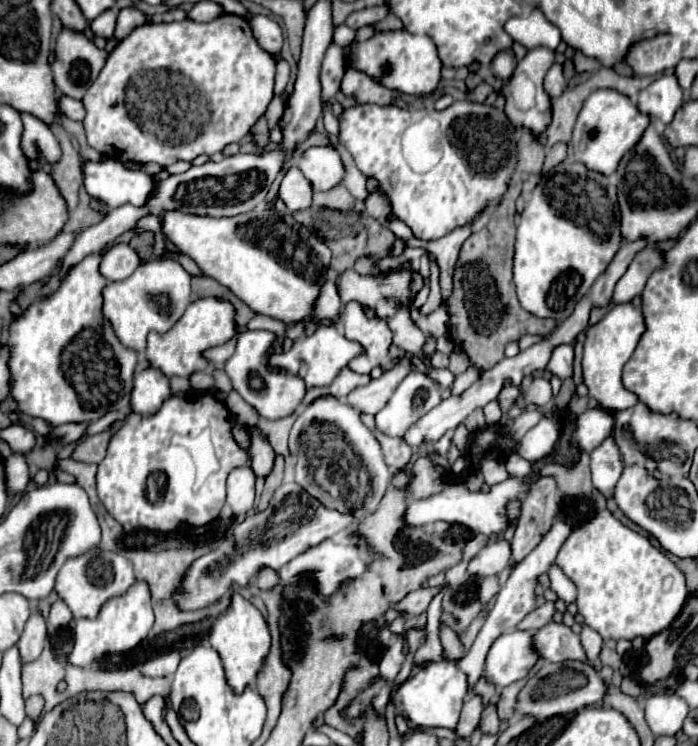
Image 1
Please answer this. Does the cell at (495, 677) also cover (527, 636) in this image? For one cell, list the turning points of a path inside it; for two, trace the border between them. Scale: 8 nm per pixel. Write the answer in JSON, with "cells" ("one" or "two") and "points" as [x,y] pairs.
{"cells":"one","points":[[503,651]]}

